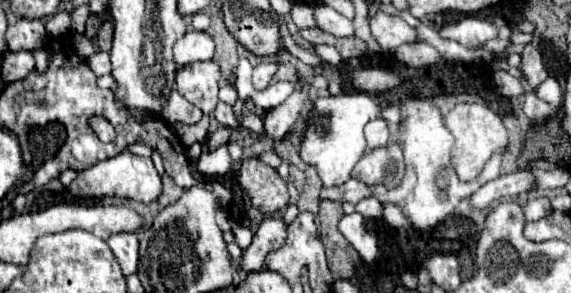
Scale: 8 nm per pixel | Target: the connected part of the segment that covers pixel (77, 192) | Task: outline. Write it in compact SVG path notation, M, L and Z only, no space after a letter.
M123 151L117 157L99 161L97 165L81 171L75 177L75 181L69 185L69 191L75 197L107 197L109 195L109 197L125 197L125 199L133 199L141 203L151 203L151 201L157 201L157 197L161 195L163 183L151 159Z

